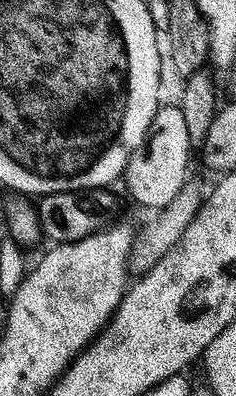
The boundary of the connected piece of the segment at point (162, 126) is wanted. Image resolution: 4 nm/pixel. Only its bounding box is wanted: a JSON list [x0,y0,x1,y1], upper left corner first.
[124,106,192,209]

